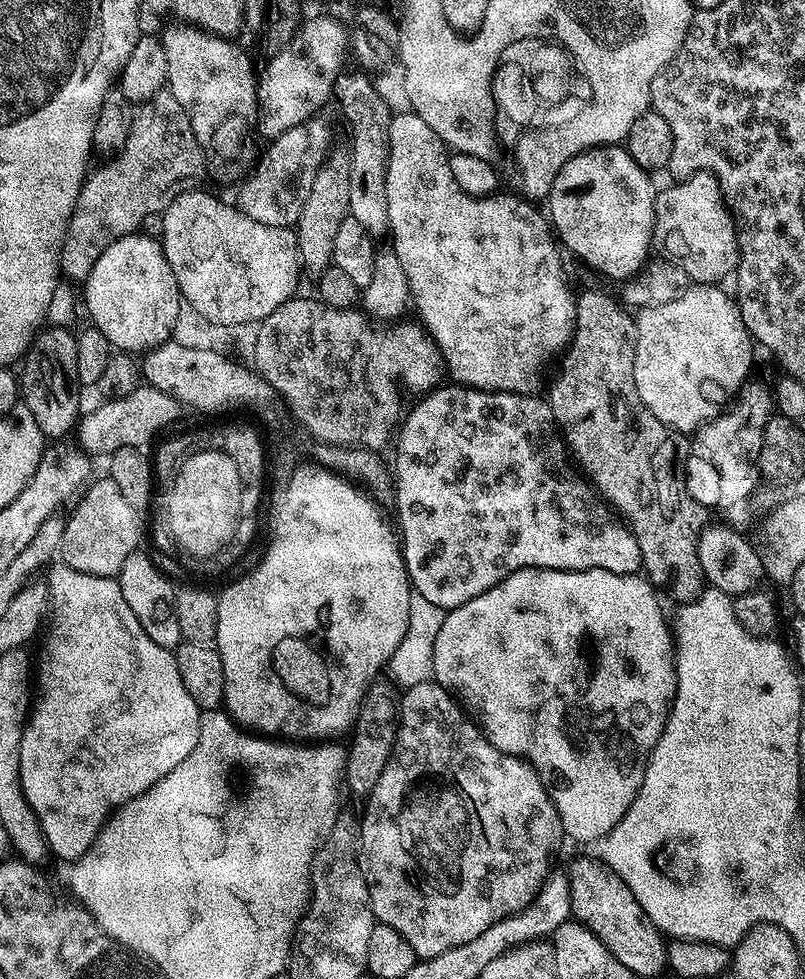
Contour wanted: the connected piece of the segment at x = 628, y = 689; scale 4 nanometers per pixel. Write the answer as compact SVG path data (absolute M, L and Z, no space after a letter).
M519 568L514 574L510 574L500 584L494 585L490 590L486 590L482 594L478 594L478 598L474 598L470 602L466 602L462 606L451 609L445 615L442 622L442 630L438 630L438 638L434 638L434 666L432 667L432 675L435 683L440 684L445 690L452 695L462 705L465 713L469 717L474 718L475 723L482 729L484 737L486 737L492 745L498 750L508 752L511 756L519 756L531 764L533 770L540 775L540 781L544 783L544 788L548 791L548 797L556 803L556 809L560 815L560 821L564 827L564 836L567 839L577 840L580 844L592 844L603 841L604 837L610 834L610 830L614 830L614 826L618 826L618 822L622 822L622 818L626 814L626 810L630 810L630 806L634 802L634 798L638 794L638 790L642 786L642 778L644 771L648 765L650 754L654 750L654 746L658 742L658 738L664 729L664 723L668 717L668 710L672 706L672 699L676 697L676 662L674 659L674 636L670 631L670 624L664 621L664 608L660 605L657 589L643 575L623 576L622 574L610 574L606 570L586 570L585 572L559 572L553 568Z

